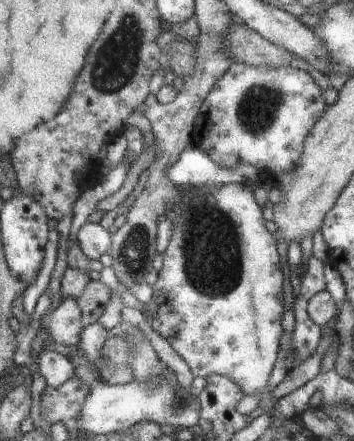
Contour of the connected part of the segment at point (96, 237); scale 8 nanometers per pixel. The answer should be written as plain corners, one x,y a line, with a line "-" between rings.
92,219
81,226
77,238
81,252
89,260
99,260
103,254
109,252
112,243
110,232

